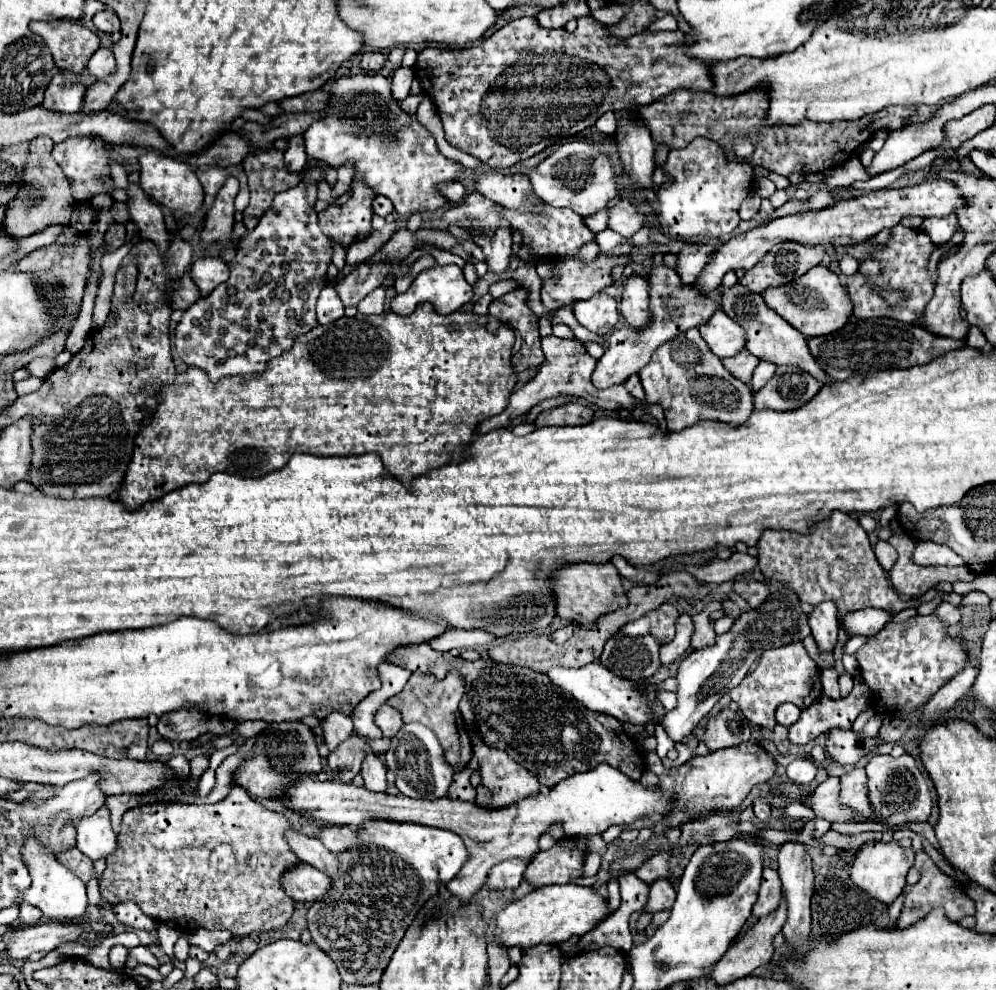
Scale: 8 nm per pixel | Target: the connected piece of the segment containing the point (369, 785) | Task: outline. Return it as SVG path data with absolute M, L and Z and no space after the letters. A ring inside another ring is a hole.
M366 747L366 761L362 761L364 787L370 791L386 791L386 767L384 763L372 753L370 747Z

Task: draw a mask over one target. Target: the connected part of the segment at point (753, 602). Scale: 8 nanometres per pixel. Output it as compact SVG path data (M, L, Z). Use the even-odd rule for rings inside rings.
M740 579L740 581L736 581L736 583L734 583L734 591L736 591L752 609L756 609L758 605L762 605L762 603L768 599L768 595L770 595L768 587L766 587L764 583L760 583L760 581L754 581L754 579Z

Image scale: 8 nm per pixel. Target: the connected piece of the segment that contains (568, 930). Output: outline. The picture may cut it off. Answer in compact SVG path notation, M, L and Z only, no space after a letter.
M576 883L566 885L546 885L542 889L534 889L520 901L508 903L502 911L496 913L494 941L504 947L520 947L528 949L538 943L564 943L570 937L582 937L592 927L596 927L602 919L610 915L608 901L592 887L582 887Z

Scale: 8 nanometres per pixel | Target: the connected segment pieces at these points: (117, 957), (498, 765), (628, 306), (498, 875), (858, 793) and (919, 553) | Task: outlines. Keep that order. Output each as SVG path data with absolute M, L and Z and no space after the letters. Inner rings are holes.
M114 945L114 947L110 949L110 963L112 963L116 969L122 969L122 967L124 967L126 957L128 957L128 949L126 949L126 947Z
M476 743L474 745L474 755L480 761L480 773L482 773L482 783L476 787L476 803L486 805L486 807L506 807L518 799L526 799L532 795L540 793L540 781L526 771L522 765L518 765L508 753L488 747L486 743Z
M630 275L624 283L624 293L620 301L620 313L626 323L634 329L642 329L650 319L650 303L648 303L648 285L642 277Z
M506 859L490 869L486 887L488 889L516 889L522 881L522 873L526 869L526 861L522 859Z
M856 767L852 771L848 771L846 775L840 777L842 783L842 791L838 801L842 801L842 805L854 809L854 813L858 813L858 823L868 821L872 817L872 807L868 801L868 789L866 789L866 773L862 767Z
M920 541L916 543L916 549L914 549L914 561L918 565L966 565L966 561L956 555L950 547L946 545L938 545L938 543L932 543L932 541Z

